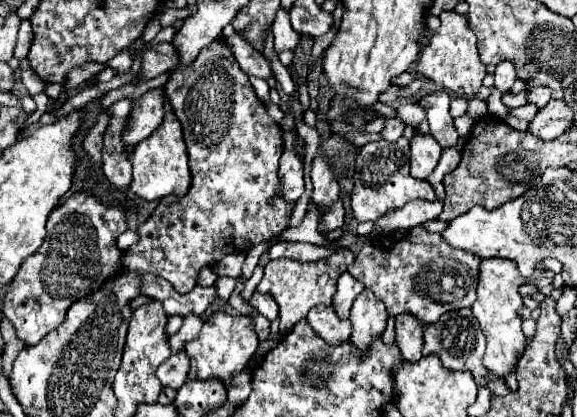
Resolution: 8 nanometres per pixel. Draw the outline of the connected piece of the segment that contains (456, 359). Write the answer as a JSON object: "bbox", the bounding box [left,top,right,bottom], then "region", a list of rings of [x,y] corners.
{"bbox":[422,308,510,396],"region":[[[462,308],[458,312],[446,312],[446,314],[440,316],[440,320],[436,324],[426,326],[426,330],[424,330],[422,356],[428,356],[428,354],[434,352],[434,354],[440,356],[440,360],[446,368],[450,368],[450,370],[470,370],[478,386],[486,386],[496,396],[506,396],[510,390],[504,384],[504,380],[502,378],[492,378],[490,372],[482,364],[484,348],[486,348],[484,334],[480,330],[476,318],[472,316],[470,308]]]}

